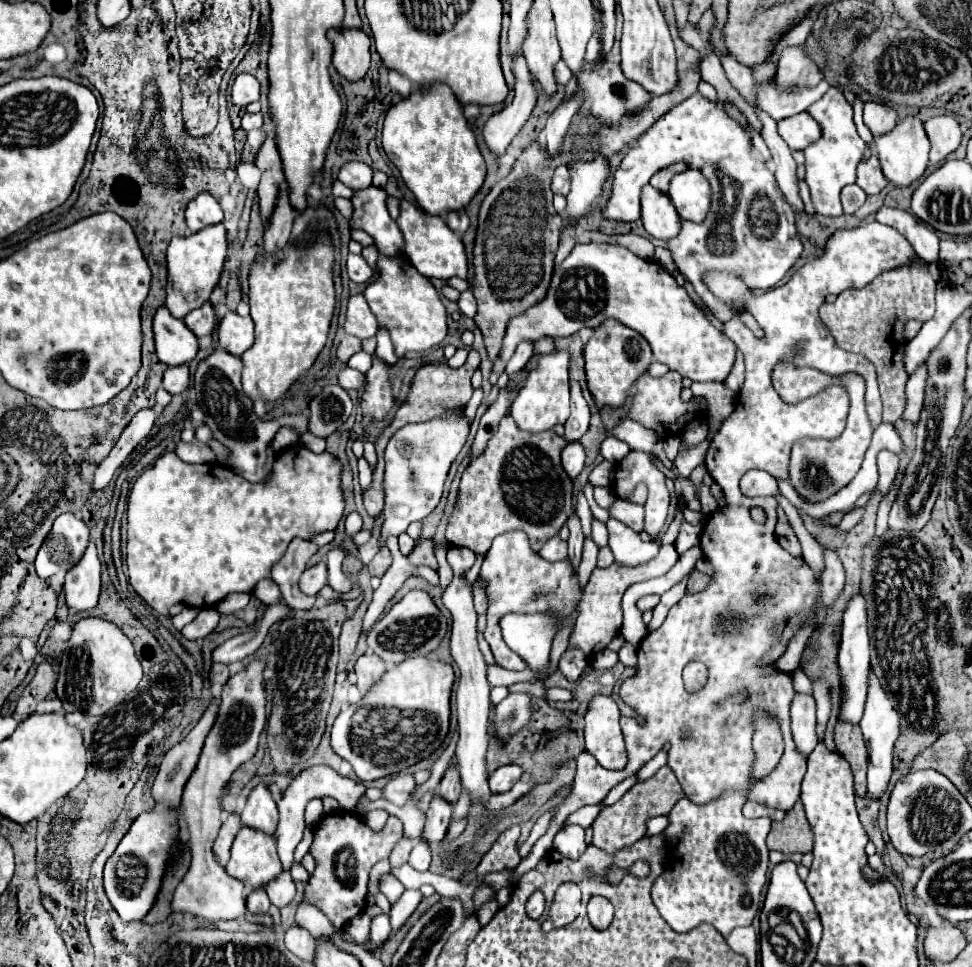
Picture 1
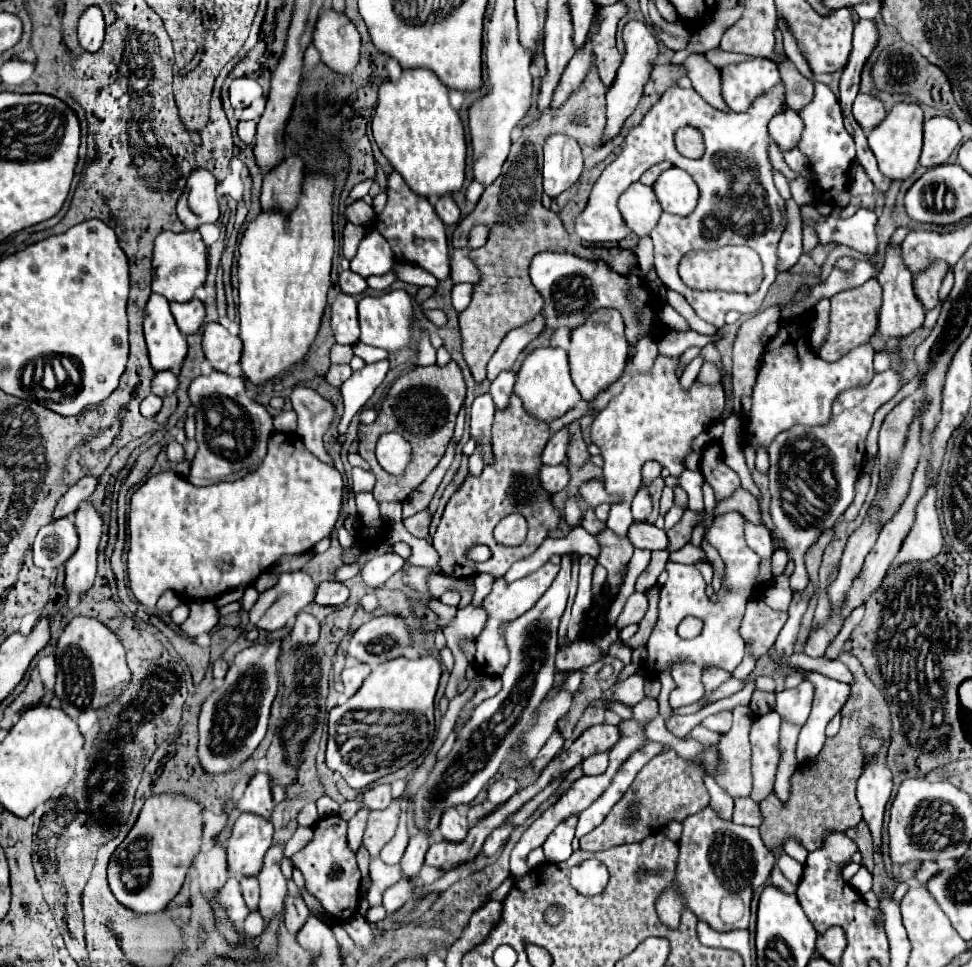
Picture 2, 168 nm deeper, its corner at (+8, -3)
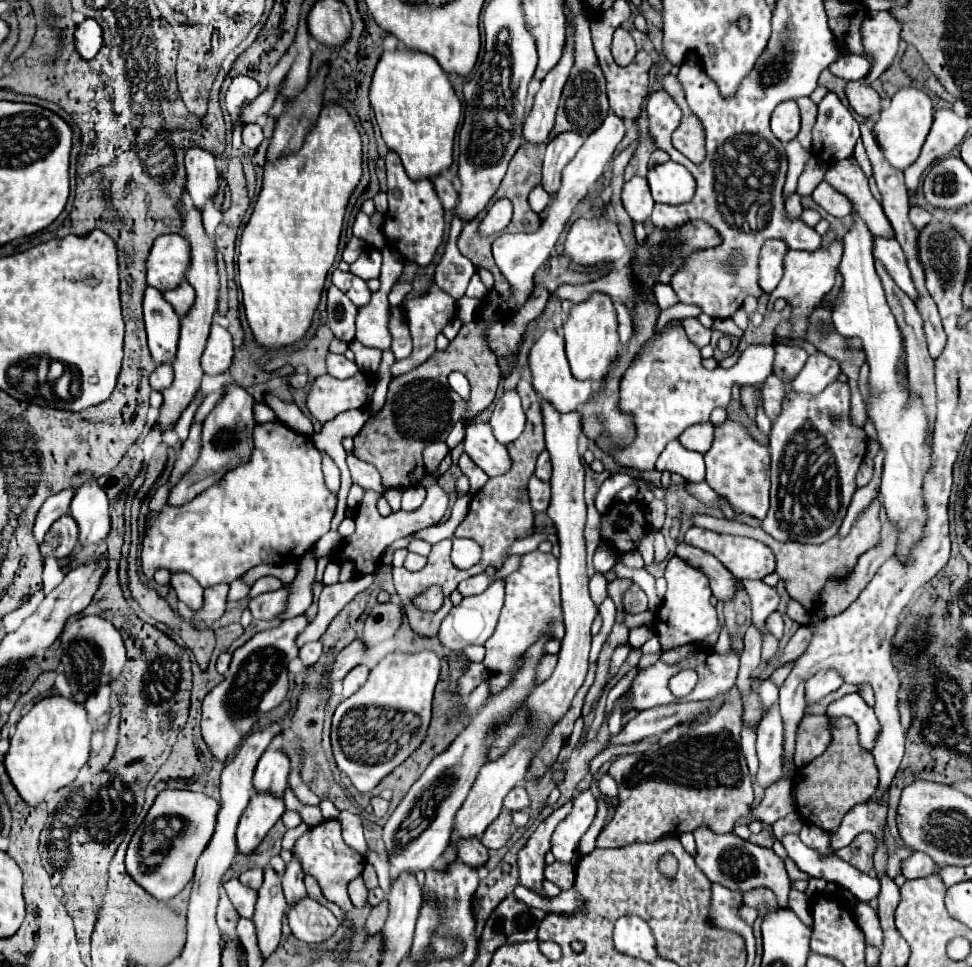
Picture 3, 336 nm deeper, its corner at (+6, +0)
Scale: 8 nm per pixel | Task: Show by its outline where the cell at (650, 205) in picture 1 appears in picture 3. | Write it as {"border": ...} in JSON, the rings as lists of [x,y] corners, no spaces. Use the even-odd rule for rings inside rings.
{"border":[[[632,177],[624,183],[622,205],[634,221],[644,221],[652,215],[654,199],[650,197],[650,187],[646,185],[644,177]]]}

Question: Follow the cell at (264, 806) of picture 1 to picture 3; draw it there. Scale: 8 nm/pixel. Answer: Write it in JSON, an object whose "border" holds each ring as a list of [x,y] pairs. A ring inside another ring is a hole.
{"border":[[[268,747],[256,767],[254,773],[254,789],[258,793],[276,793],[282,795],[288,787],[288,773],[290,761],[280,747]]]}

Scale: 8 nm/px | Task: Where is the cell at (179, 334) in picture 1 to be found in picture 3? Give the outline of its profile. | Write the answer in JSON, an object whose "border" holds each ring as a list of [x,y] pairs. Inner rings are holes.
{"border":[[[154,287],[144,291],[144,323],[148,331],[148,347],[156,365],[170,363],[176,353],[180,317],[172,305]]]}

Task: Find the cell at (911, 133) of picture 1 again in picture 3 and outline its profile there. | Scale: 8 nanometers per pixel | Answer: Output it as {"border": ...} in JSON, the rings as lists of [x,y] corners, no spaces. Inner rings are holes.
{"border":[[[904,87],[892,97],[890,105],[880,111],[878,121],[874,125],[876,141],[878,141],[880,149],[884,151],[886,159],[890,161],[892,167],[906,169],[918,159],[920,149],[922,149],[922,145],[924,145],[924,141],[926,141],[926,137],[930,133],[932,121],[934,121],[932,99],[922,89],[918,89],[918,87]]]}

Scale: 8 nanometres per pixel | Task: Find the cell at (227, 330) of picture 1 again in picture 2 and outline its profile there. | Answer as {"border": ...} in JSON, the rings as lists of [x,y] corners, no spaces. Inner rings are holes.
{"border":[[[218,322],[206,324],[204,328],[204,354],[210,360],[214,370],[226,372],[230,364],[240,360],[242,340],[232,336],[224,326]]]}

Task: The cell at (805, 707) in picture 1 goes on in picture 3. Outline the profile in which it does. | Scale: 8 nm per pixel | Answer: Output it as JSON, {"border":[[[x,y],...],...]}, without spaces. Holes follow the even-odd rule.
{"border":[[[822,669],[822,671],[818,671],[806,683],[806,703],[814,703],[814,701],[826,697],[828,693],[836,691],[842,683],[844,683],[844,679],[834,669]]]}

